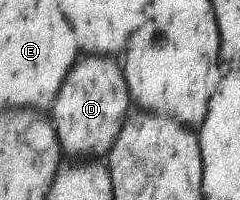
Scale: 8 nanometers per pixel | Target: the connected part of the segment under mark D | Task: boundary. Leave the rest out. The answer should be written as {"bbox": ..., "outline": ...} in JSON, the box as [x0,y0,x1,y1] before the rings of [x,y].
{"bbox":[53,54,129,160],"outline":[[[83,54],[79,62],[71,66],[67,82],[63,82],[59,98],[53,108],[53,118],[57,120],[57,134],[67,152],[67,156],[63,156],[63,159],[99,160],[103,154],[109,156],[123,128],[123,118],[127,116],[127,110],[129,110],[129,88],[123,70],[119,68],[119,60],[115,56]]]}

